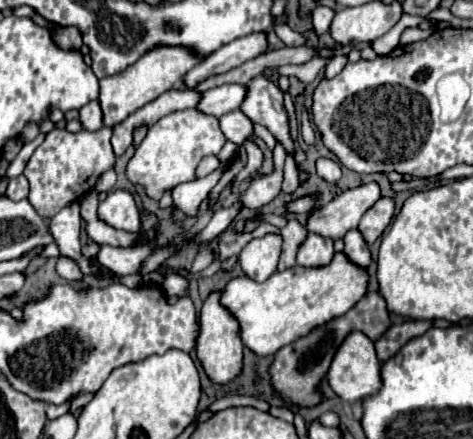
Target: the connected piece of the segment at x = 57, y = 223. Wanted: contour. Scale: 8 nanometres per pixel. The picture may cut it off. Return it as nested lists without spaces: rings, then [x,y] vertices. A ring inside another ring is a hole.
[[[78,202],[62,208],[49,223],[49,232],[55,239],[55,243],[60,246],[60,254],[66,258],[72,258],[80,270],[88,276],[104,276],[110,278],[114,272],[98,262],[92,262],[92,258],[82,254],[82,244],[80,244],[81,214]]]

